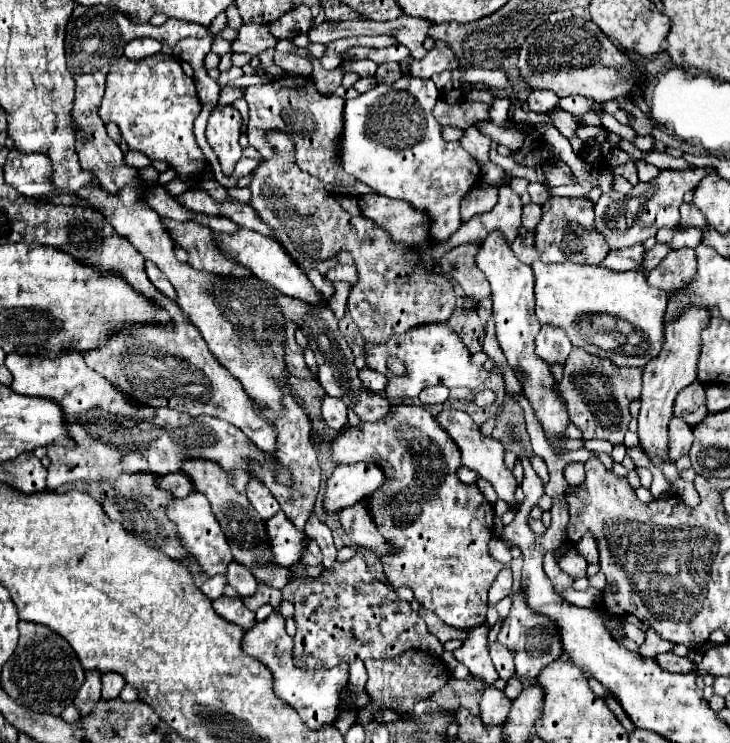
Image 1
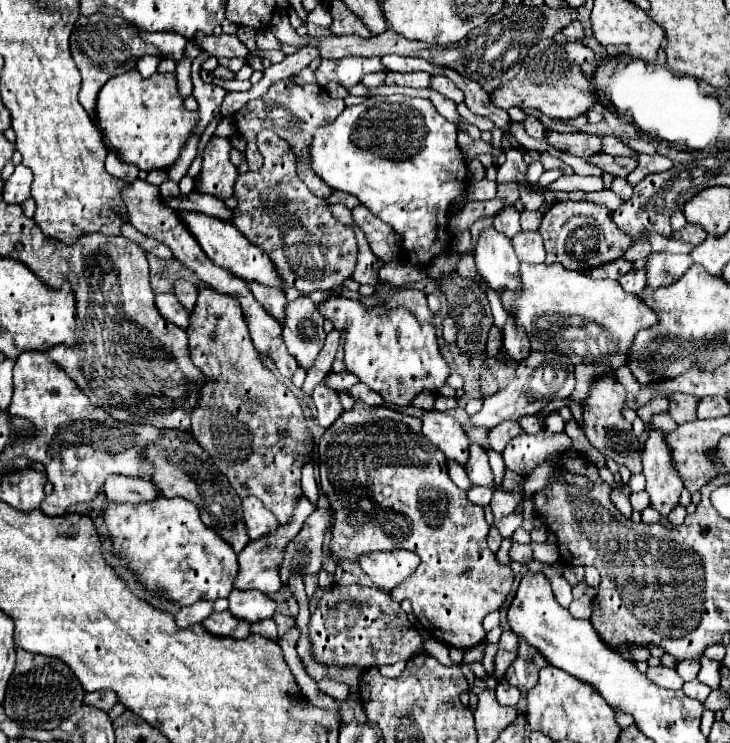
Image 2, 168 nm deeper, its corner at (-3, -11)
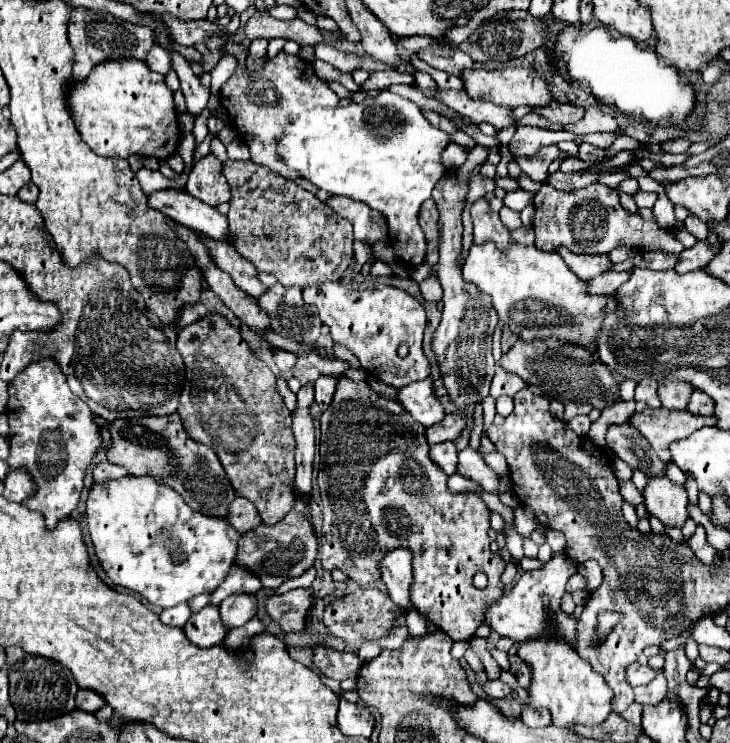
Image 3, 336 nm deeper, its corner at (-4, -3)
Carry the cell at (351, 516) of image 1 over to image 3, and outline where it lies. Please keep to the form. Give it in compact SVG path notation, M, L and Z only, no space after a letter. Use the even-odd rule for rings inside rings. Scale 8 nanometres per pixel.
M394 549L386 553L382 565L382 581L388 587L390 599L406 609L410 605L410 587L412 587L412 553L408 549Z

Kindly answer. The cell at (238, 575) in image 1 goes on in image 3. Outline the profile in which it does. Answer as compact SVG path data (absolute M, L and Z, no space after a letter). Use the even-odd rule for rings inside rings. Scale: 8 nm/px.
M230 595L220 603L220 619L226 629L242 627L256 615L256 597L254 595Z

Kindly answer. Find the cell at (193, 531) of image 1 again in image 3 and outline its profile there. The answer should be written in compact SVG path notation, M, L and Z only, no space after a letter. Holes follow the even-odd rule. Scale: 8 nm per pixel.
M126 475L114 481L94 483L86 499L86 521L100 567L114 585L140 593L148 603L162 609L186 603L194 595L214 591L228 575L240 533L226 519L206 517L192 511L170 487L158 485L148 475Z

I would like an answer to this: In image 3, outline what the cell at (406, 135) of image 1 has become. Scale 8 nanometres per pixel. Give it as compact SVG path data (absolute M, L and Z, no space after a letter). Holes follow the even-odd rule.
M384 91L362 103L334 109L316 107L302 113L276 137L276 153L286 167L298 171L318 189L378 209L388 221L388 237L396 255L406 265L416 267L426 257L418 211L444 175L440 153L448 143L448 133L432 127L416 103Z

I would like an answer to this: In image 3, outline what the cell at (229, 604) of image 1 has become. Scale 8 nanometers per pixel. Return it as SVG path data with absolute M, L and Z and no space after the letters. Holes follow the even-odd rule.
M206 605L202 611L192 615L192 619L188 619L188 623L182 627L182 631L194 645L214 647L214 645L222 643L228 629L224 629L224 625L220 623L218 607Z

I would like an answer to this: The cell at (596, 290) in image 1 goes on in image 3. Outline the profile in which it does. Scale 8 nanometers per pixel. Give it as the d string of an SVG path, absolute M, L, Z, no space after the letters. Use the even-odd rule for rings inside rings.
M494 243L472 245L462 265L462 277L490 295L498 319L524 341L556 337L562 343L576 343L594 351L604 313L616 309L612 297L588 295L586 281L576 279L558 253L544 253L518 243L510 243L508 251L496 249Z

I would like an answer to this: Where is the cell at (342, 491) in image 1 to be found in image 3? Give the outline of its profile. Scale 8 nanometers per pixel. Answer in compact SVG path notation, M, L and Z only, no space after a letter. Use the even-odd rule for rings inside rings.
M290 511L276 525L258 525L256 529L244 533L240 537L240 547L236 551L236 565L256 575L264 587L276 589L284 581L298 577L306 569L310 569L316 555L318 555L318 543L312 523L306 517L296 515L296 511Z

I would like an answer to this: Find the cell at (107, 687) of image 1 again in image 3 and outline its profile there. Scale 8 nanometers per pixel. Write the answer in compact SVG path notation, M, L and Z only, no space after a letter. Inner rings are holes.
M80 689L78 695L76 695L76 709L80 709L80 711L94 713L94 711L98 711L98 709L104 707L104 705L106 705L106 701L104 701L102 695L98 695L96 691Z

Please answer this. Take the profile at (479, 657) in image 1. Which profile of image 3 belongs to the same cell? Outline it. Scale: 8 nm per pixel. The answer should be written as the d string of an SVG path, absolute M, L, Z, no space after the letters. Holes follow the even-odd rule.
M408 611L406 613L406 623L408 623L408 631L410 635L416 635L416 637L422 637L426 635L426 619L418 613L418 611Z

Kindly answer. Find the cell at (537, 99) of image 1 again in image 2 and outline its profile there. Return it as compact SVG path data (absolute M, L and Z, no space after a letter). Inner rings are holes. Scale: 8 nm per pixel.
M527 115L527 119L523 121L523 125L525 125L525 131L527 131L533 139L543 139L543 137L545 137L545 127L543 127L543 123L541 123L539 117Z

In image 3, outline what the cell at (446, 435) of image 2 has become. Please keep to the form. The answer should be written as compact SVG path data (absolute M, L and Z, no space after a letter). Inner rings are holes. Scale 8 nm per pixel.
M424 379L418 383L410 383L408 387L398 389L396 399L400 405L424 427L430 427L444 419L444 407L434 395L433 379Z

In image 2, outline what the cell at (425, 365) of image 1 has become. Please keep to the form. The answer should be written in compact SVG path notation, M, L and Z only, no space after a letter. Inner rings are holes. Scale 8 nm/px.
M343 297L321 303L319 311L333 321L335 329L345 333L347 369L379 393L385 403L405 407L423 389L439 391L447 383L449 363L439 351L435 327L431 323L419 323L411 311L399 307L381 313L379 307L365 309L359 301Z

